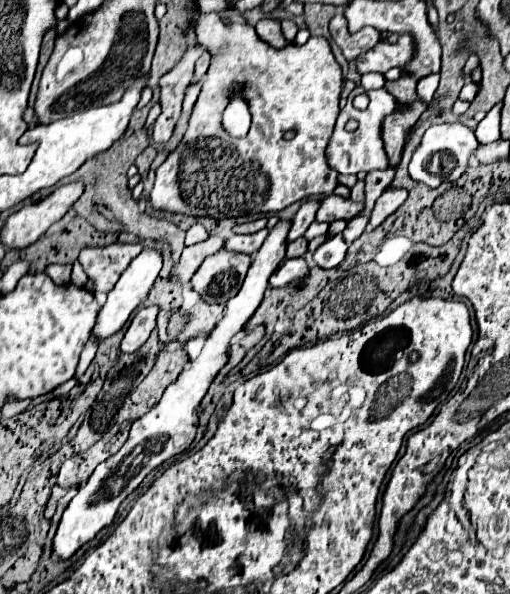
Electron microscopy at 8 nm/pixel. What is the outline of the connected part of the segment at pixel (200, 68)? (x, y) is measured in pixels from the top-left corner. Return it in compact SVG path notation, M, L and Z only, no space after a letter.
M203 52L195 64L195 76L193 76L193 82L201 80L201 78L205 76L207 68L209 68L209 60L211 60L209 52Z

